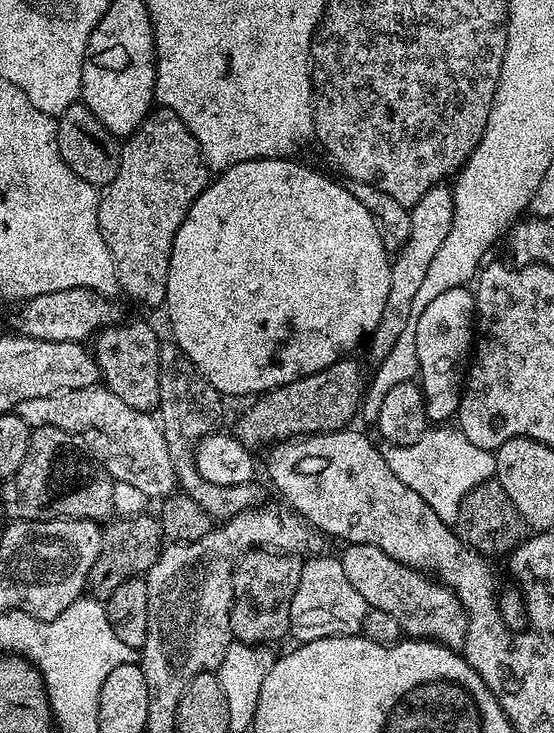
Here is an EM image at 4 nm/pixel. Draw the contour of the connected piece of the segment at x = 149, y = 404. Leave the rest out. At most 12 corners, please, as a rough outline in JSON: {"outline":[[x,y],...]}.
{"outline":[[144,322],[110,325],[92,350],[126,406],[160,404],[161,339]]}

